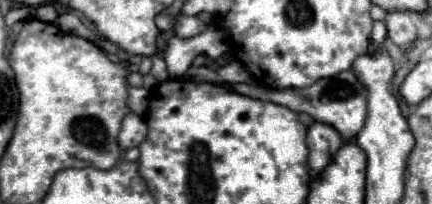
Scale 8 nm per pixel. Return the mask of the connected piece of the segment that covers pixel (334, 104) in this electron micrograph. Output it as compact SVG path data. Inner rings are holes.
M352 70L340 72L332 78L322 78L320 82L314 82L312 86L300 88L300 90L272 90L272 88L264 88L262 84L236 84L232 88L238 94L282 104L294 112L306 112L310 118L316 118L318 122L328 122L340 132L344 140L352 140L362 130L364 120L366 120L366 94L368 92L366 92L366 86L356 78Z

